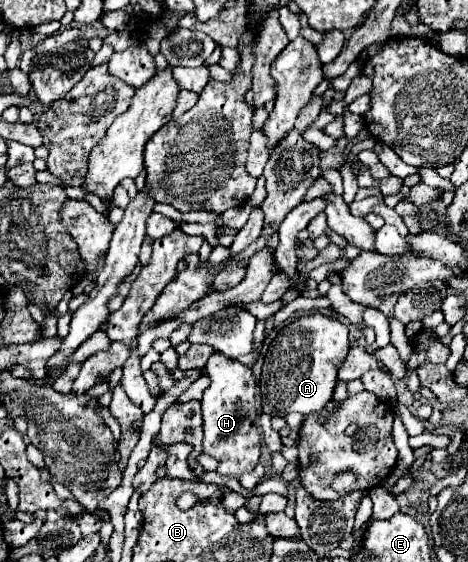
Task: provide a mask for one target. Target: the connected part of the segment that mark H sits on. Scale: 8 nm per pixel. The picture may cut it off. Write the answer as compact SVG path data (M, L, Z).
M214 352L204 366L206 375L212 380L210 388L202 398L204 416L204 454L214 456L220 466L218 472L224 476L242 476L254 470L260 459L260 433L256 426L256 382L250 368L240 362L232 362L220 352Z

